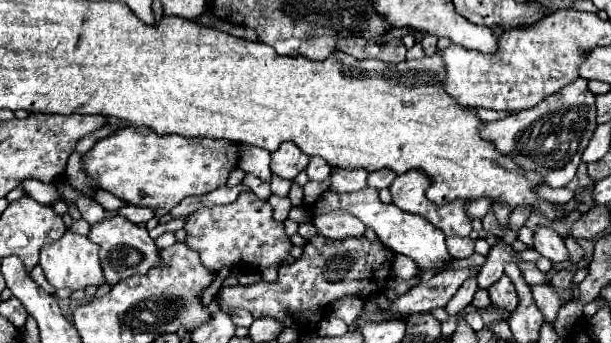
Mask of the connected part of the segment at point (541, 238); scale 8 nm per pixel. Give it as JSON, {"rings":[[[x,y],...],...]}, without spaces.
{"rings":[[[536,226],[534,250],[538,250],[544,258],[550,258],[552,262],[564,262],[570,258],[562,236],[556,234],[550,226]]]}

